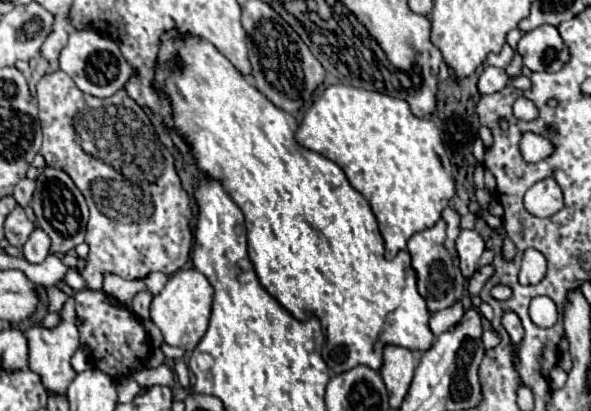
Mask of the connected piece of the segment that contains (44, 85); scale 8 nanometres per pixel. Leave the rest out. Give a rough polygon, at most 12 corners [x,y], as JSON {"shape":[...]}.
{"shape":[[62,70],[40,154],[82,190],[102,290],[174,274],[192,206],[146,112]]}

